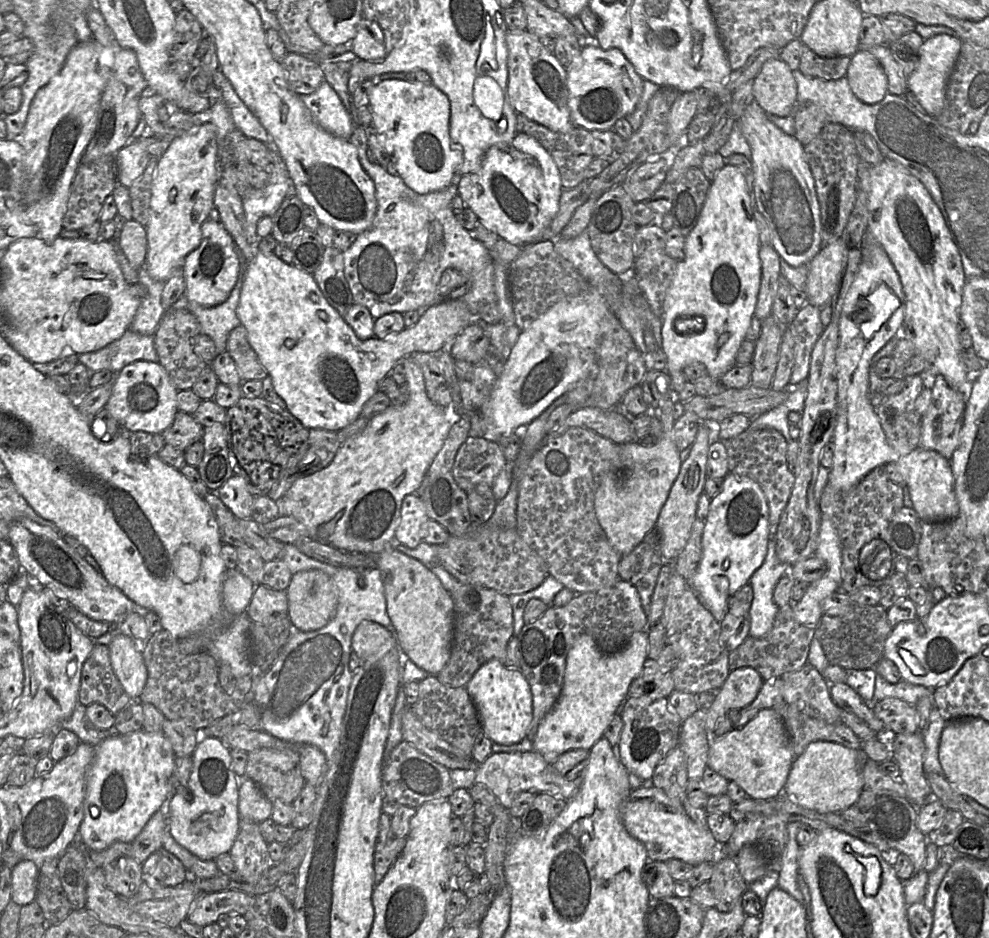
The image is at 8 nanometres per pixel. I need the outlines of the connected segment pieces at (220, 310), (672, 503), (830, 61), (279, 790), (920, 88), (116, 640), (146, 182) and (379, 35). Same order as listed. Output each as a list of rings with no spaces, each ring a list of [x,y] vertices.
[[[240,257],[240,271],[236,285],[225,302],[213,307],[203,307],[190,302],[183,294],[168,310],[188,310],[193,313],[200,323],[200,334],[206,334],[213,340],[218,355],[226,351],[230,332],[241,324],[236,309],[244,279],[245,260]]]
[[[702,421],[699,426],[696,439],[692,445],[691,452],[680,467],[679,474],[674,481],[667,500],[659,513],[656,528],[660,534],[660,548],[664,561],[673,562],[685,547],[694,521],[696,519],[696,508],[699,496],[703,493],[706,474],[706,464],[709,446],[720,440],[719,421]]]
[[[806,44],[802,45],[799,70],[807,77],[837,80],[846,76],[851,57],[821,57]]]
[[[292,747],[249,752],[244,777],[253,780],[272,803],[281,800],[291,804],[305,784],[299,766],[299,754]]]
[[[937,34],[924,41],[920,48],[919,63],[907,78],[908,91],[919,101],[921,109],[937,117],[944,108],[948,79],[954,69],[962,45],[962,39],[948,34]]]
[[[130,635],[115,636],[109,644],[113,671],[132,701],[139,697],[147,682],[147,668],[141,647]]]
[[[149,153],[149,163],[143,174],[128,189],[131,198],[132,219],[144,227],[149,220],[149,207],[152,192],[152,182],[157,165],[157,159]]]
[[[361,18],[355,37],[350,42],[358,59],[366,61],[382,61],[387,55],[383,32],[376,21]]]

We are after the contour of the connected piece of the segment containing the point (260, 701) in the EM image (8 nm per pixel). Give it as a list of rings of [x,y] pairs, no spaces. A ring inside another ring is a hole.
[[[291,544],[284,545],[281,560],[285,562],[292,574],[304,570],[321,570],[328,574],[338,589],[338,603],[333,619],[324,627],[309,632],[295,629],[274,663],[259,676],[253,692],[253,702],[260,711],[259,729],[288,743],[317,747],[323,752],[328,765],[330,765],[340,743],[342,721],[353,677],[353,672],[349,669],[353,633],[364,620],[384,626],[396,638],[395,628],[387,614],[384,582],[377,567],[355,570],[349,567],[329,565],[308,557]],[[359,578],[366,581],[365,588],[358,586]]]

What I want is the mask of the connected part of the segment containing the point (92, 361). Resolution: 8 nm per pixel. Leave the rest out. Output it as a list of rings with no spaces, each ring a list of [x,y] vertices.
[[[130,328],[114,342],[100,350],[76,354],[79,363],[90,371],[110,370],[119,373],[125,366],[139,360],[158,362],[154,335],[142,335]]]

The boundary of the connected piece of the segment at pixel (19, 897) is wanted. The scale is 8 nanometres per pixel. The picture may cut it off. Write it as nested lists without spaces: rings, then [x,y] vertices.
[[[21,860],[11,868],[12,901],[20,906],[35,900],[38,884],[38,865]]]

